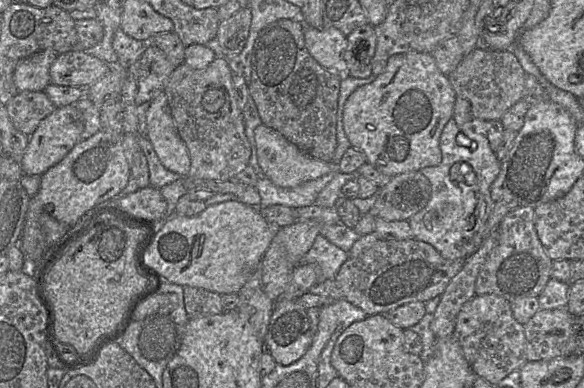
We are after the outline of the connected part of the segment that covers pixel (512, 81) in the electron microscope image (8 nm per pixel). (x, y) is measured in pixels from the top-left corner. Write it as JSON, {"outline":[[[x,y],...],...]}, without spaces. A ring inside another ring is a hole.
{"outline":[[[477,47],[464,56],[448,77],[456,96],[469,101],[473,118],[486,121],[500,120],[510,107],[522,99],[525,88],[524,69],[511,49]]]}

